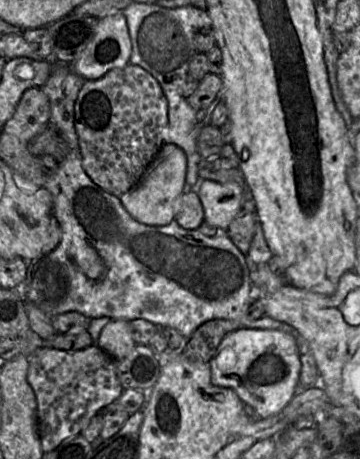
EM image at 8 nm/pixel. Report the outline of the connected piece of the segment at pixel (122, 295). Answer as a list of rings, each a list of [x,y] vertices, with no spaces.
[[[52,64],[51,74],[41,88],[49,99],[50,124],[57,129],[70,150],[57,170],[46,177],[43,186],[53,199],[50,239],[40,256],[28,262],[27,277],[21,286],[24,300],[36,305],[49,317],[73,311],[90,319],[109,317],[127,322],[145,319],[158,327],[173,328],[186,339],[202,324],[215,319],[234,320],[245,329],[278,330],[296,335],[293,327],[268,316],[248,319],[250,305],[261,299],[262,292],[274,292],[289,285],[284,276],[270,270],[269,264],[263,264],[258,272],[259,280],[263,280],[266,286],[258,289],[251,281],[245,256],[225,232],[209,237],[198,229],[184,229],[176,221],[165,226],[144,225],[125,210],[118,197],[104,191],[89,178],[82,166],[74,128],[74,105],[85,79],[76,74],[69,64]]]

